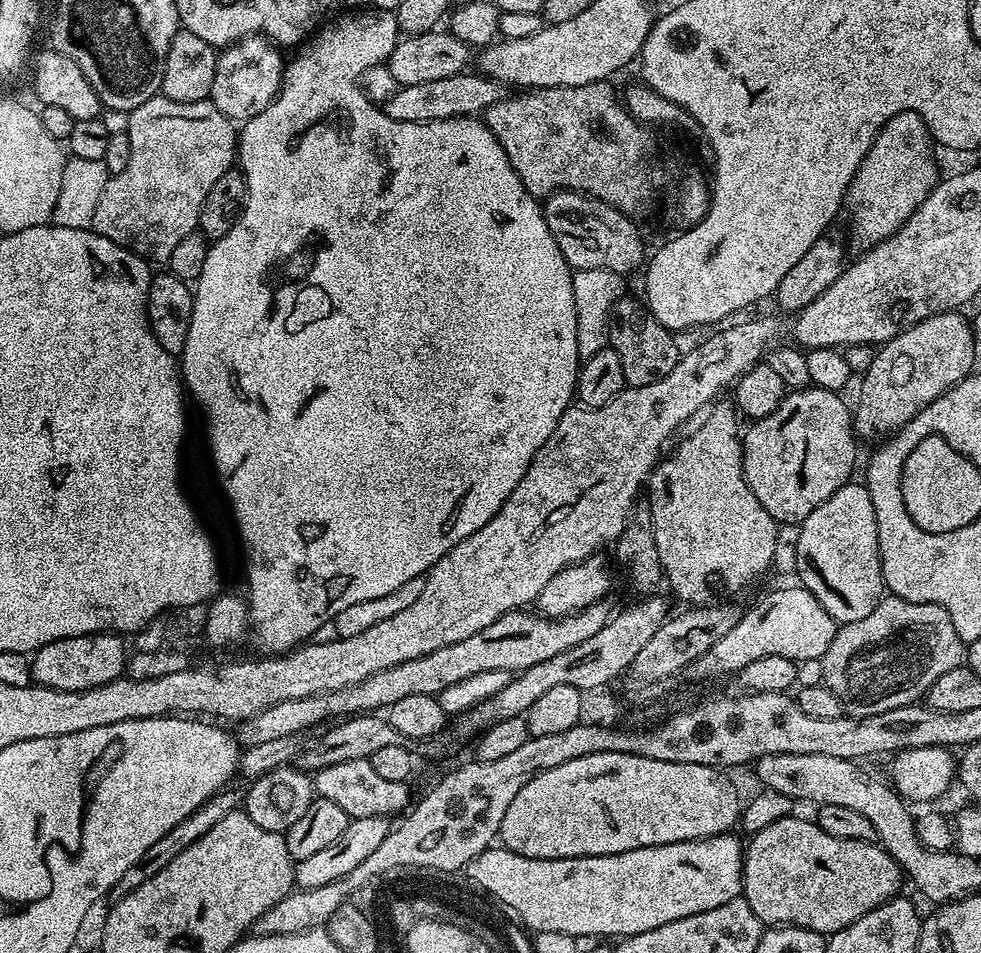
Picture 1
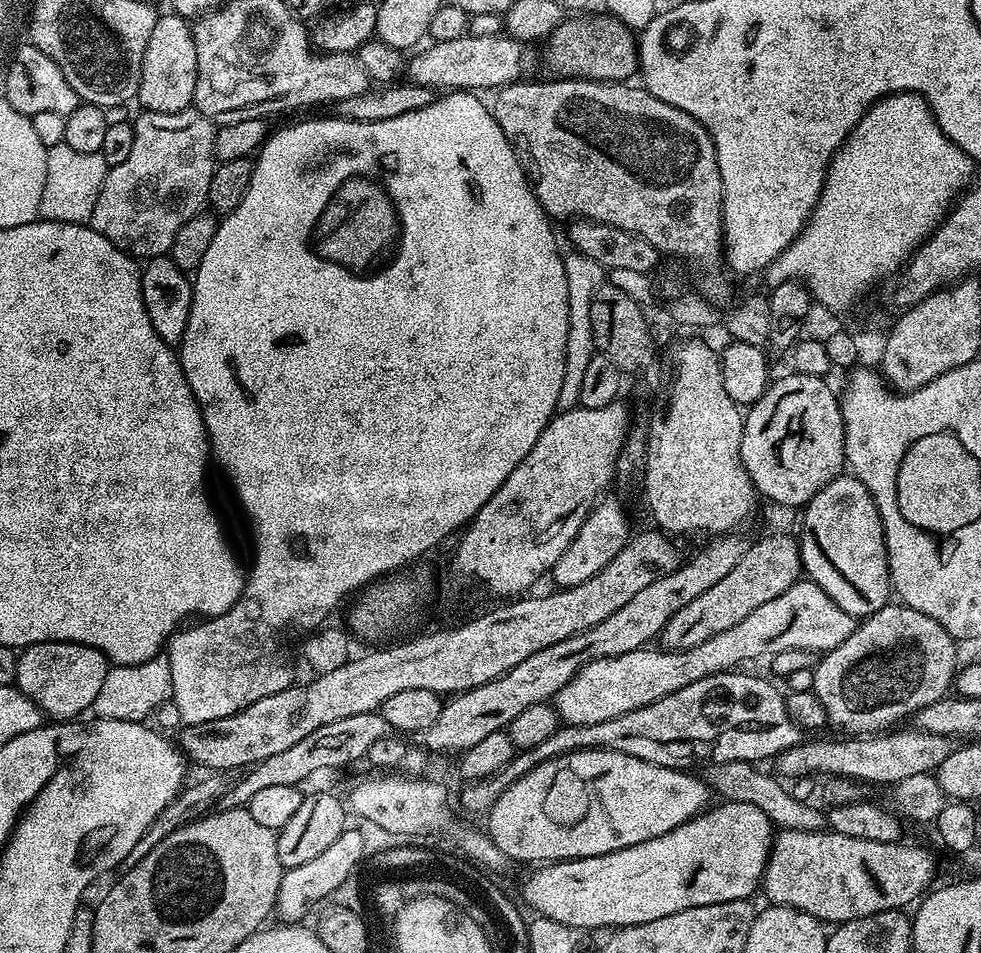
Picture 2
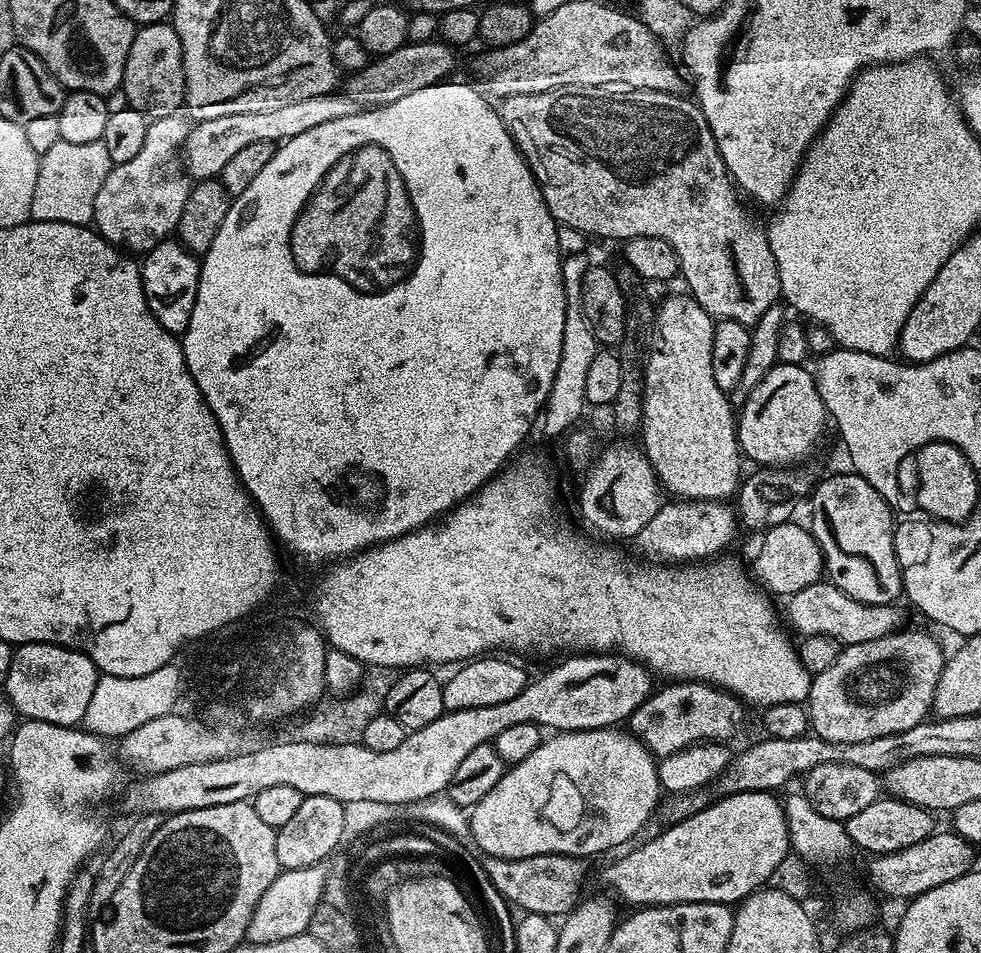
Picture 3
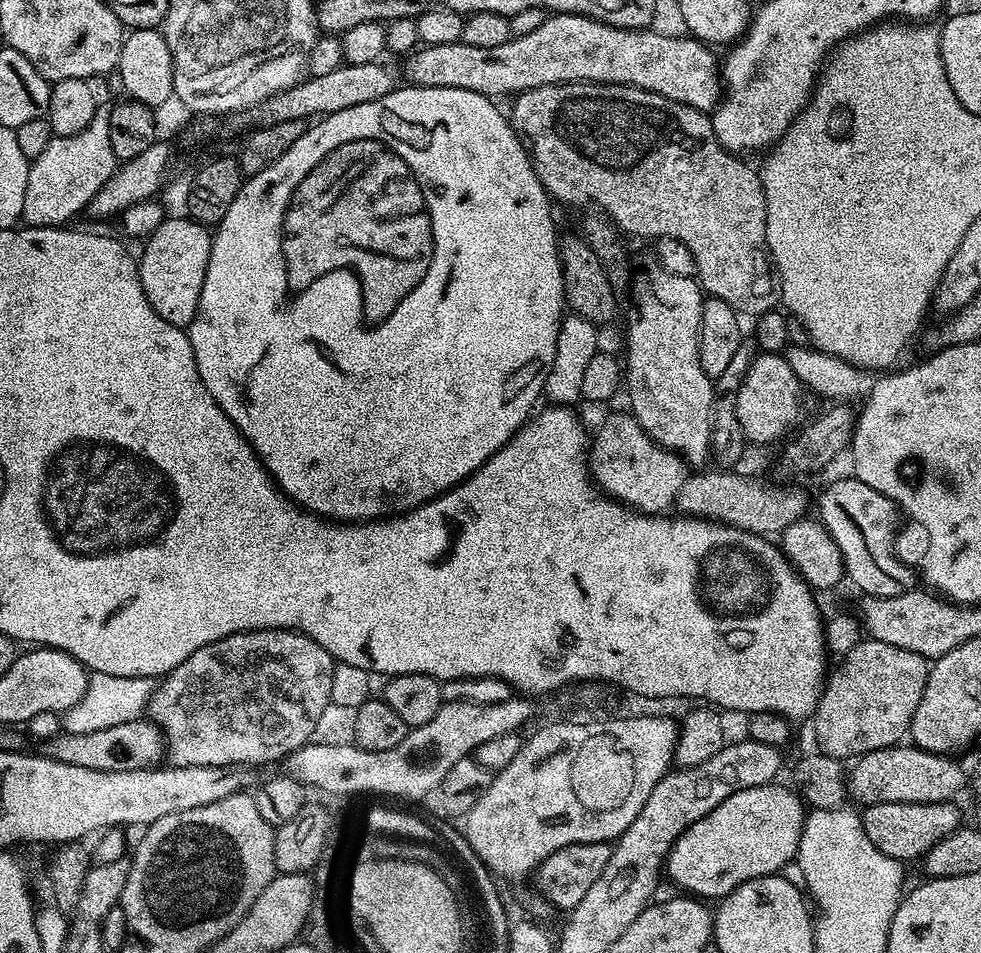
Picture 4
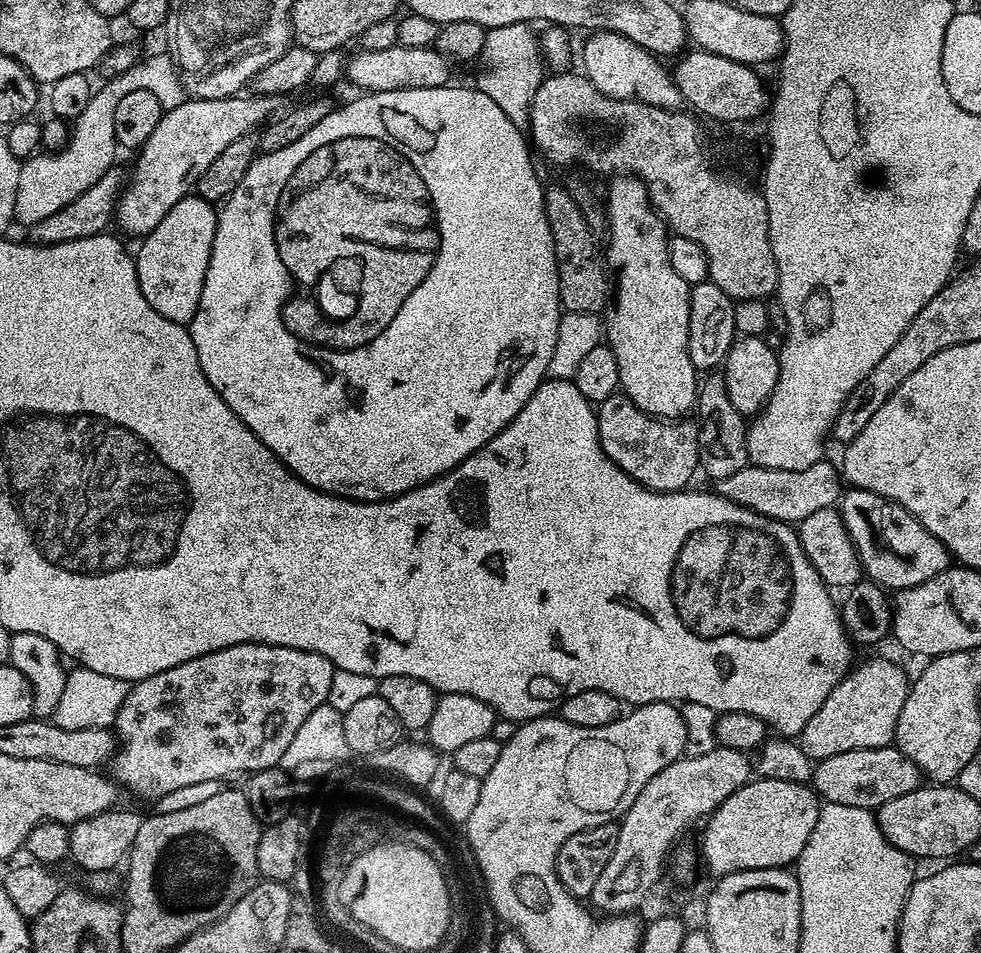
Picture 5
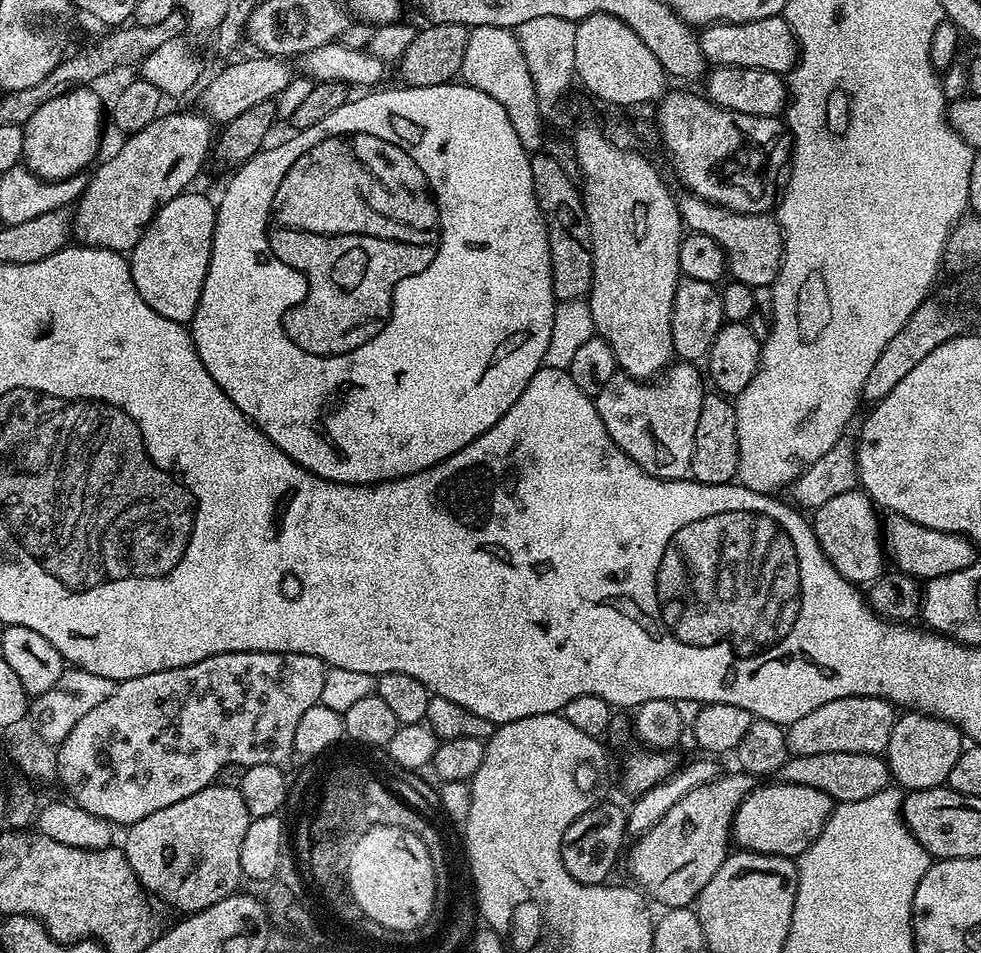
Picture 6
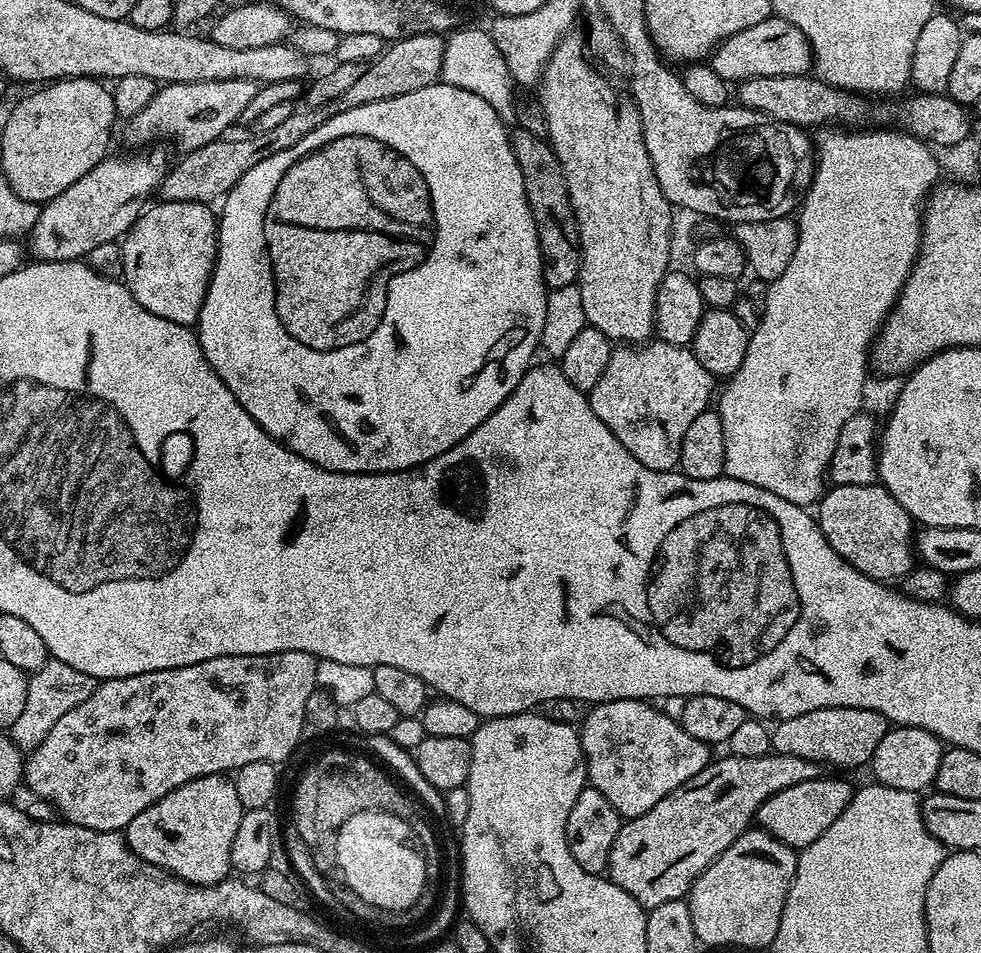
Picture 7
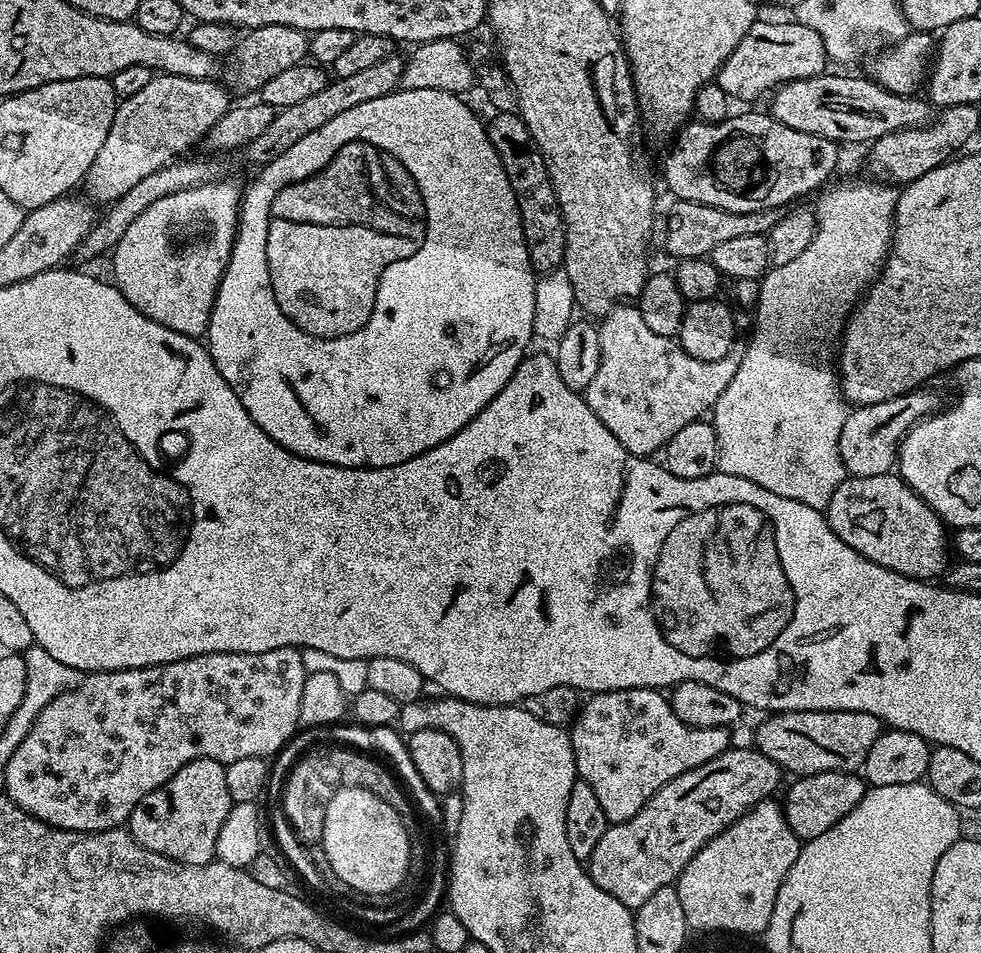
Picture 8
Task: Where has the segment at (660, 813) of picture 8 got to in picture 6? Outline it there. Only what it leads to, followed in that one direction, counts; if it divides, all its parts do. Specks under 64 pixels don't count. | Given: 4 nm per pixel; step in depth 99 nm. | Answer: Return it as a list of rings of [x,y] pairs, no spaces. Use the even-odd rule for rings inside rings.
[[[806,754],[805,756],[792,756],[778,773],[781,781],[789,784],[801,784],[802,786],[814,786],[814,790],[822,790],[830,794],[833,801],[845,804],[846,802],[862,802],[862,798],[870,798],[872,794],[878,794],[890,784],[888,761],[883,755],[874,754]],[[733,771],[729,776],[717,775],[709,784],[690,790],[690,794],[680,798],[650,831],[633,843],[636,845],[628,868],[637,880],[635,883],[653,901],[661,900],[665,909],[689,907],[730,854],[728,844],[732,840],[736,811],[754,787],[751,775]]]

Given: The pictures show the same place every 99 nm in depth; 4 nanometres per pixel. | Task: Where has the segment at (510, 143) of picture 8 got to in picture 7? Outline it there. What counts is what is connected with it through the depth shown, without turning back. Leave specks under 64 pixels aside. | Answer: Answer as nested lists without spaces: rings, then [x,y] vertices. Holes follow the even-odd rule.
[[[520,128],[511,133],[510,139],[518,170],[522,172],[522,182],[526,186],[534,226],[538,230],[538,246],[544,259],[544,283],[549,289],[576,284],[580,279],[580,235],[562,166],[543,135],[535,136],[530,129]]]

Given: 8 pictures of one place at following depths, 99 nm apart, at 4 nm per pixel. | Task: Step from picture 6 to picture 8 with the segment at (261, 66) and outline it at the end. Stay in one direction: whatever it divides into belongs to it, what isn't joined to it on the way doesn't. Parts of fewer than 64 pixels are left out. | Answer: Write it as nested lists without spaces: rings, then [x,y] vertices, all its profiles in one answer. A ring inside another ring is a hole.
[[[156,74],[143,90],[138,90],[138,94],[123,97],[117,103],[114,122],[110,122],[110,131],[106,133],[106,139],[102,141],[98,155],[94,158],[94,162],[90,162],[90,170],[83,178],[82,188],[88,191],[87,199],[93,205],[107,206],[112,201],[122,198],[122,194],[126,194],[126,190],[131,190],[137,182],[142,182],[142,178],[154,174],[154,170],[162,170],[162,166],[183,157],[187,153],[184,151],[191,144],[199,145],[204,135],[214,126],[214,122],[225,116],[230,107],[229,89],[223,83],[220,83],[221,85],[216,83],[215,79],[195,80]]]

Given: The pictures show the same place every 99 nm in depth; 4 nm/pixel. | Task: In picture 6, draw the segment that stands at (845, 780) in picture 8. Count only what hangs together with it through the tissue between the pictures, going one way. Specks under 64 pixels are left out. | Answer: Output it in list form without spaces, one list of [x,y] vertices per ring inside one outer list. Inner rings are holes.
[[[764,782],[761,786],[753,787],[751,794],[744,799],[742,806],[738,806],[736,811],[736,818],[732,823],[732,840],[735,841],[743,851],[757,852],[758,854],[770,854],[771,856],[786,856],[789,858],[799,858],[801,854],[814,842],[814,838],[818,838],[818,834],[822,834],[822,830],[826,826],[826,822],[830,818],[834,807],[834,801],[830,794],[826,794],[822,790],[814,790],[814,786],[802,786],[801,784],[789,784],[787,782],[775,782],[776,784],[766,784],[770,782]]]

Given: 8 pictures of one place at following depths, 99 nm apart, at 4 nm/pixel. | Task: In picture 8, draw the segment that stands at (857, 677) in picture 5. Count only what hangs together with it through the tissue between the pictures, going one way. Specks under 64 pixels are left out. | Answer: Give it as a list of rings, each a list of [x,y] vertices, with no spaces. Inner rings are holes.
[[[777,712],[755,725],[755,745],[793,777],[863,769],[870,746],[880,736],[882,722],[865,712]]]

